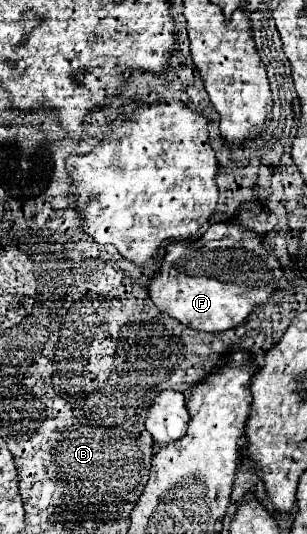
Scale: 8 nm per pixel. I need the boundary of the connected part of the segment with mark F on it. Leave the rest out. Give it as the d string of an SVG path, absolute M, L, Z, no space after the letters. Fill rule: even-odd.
M215 222L199 240L165 246L159 272L149 280L149 298L185 326L221 332L243 324L257 304L277 292L277 284L289 284L289 280L277 258L263 248L261 238L243 226Z

